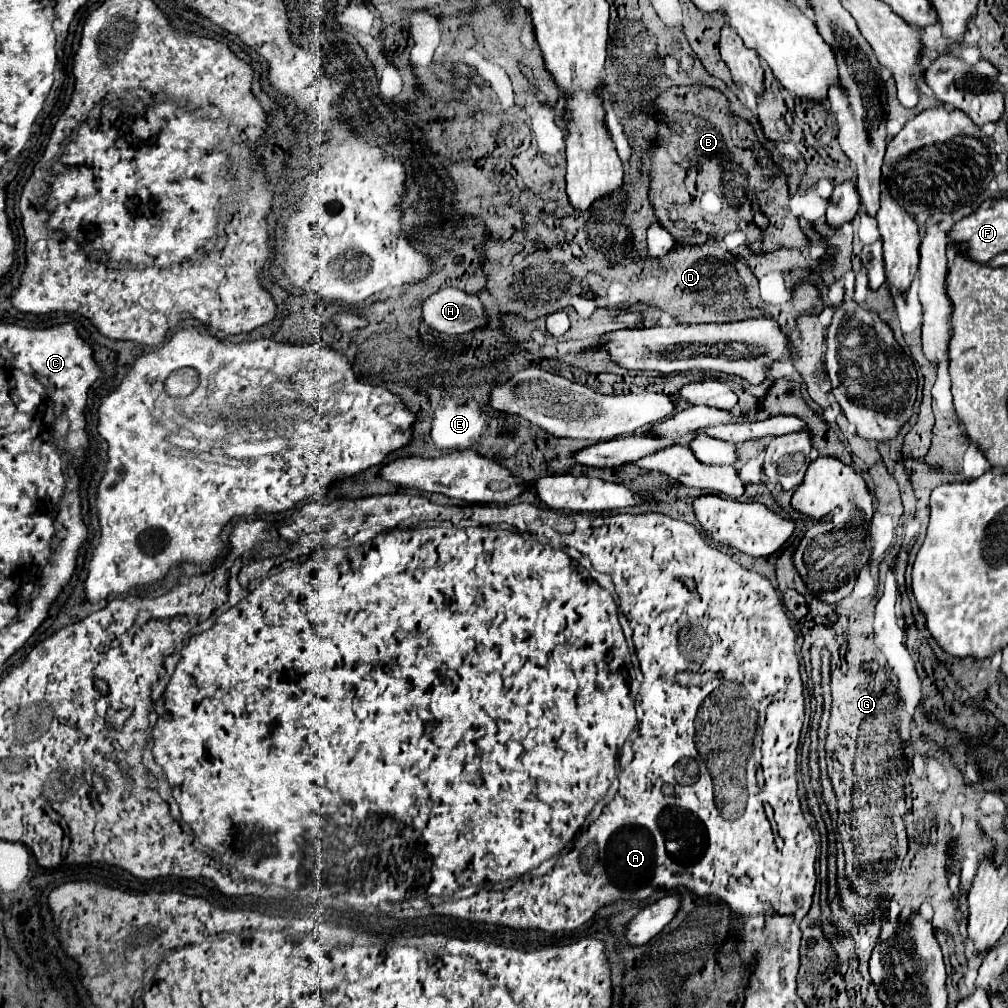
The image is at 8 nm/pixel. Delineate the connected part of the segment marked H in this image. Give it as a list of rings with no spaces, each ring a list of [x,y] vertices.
[[[442,288],[440,292],[432,294],[426,302],[424,302],[424,308],[422,308],[422,318],[424,322],[442,332],[442,334],[468,334],[468,332],[474,332],[474,330],[482,330],[488,326],[488,314],[484,310],[484,304],[478,300],[478,296],[470,296],[458,288]]]

